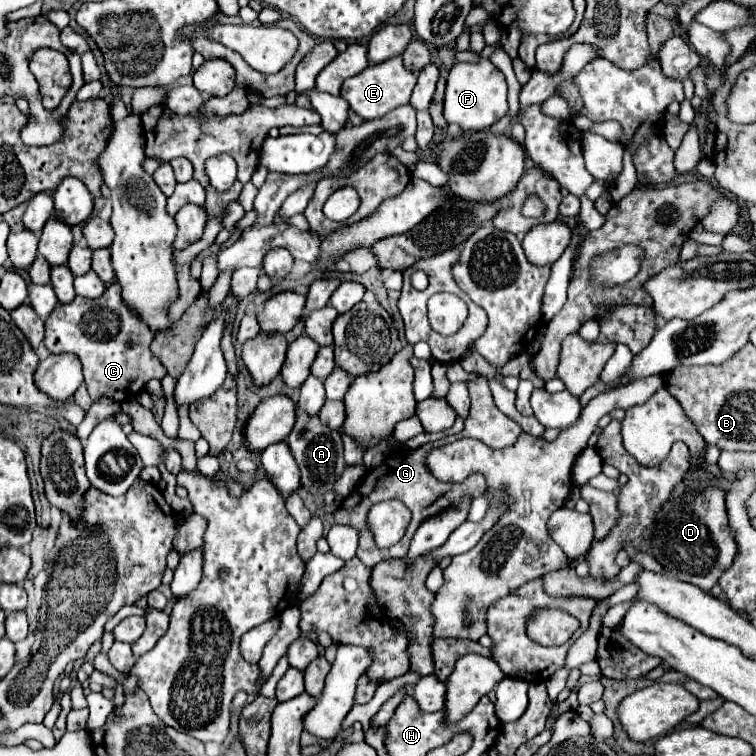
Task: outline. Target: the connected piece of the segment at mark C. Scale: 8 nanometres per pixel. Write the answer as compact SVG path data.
M112 282L100 298L76 296L68 304L58 304L46 318L44 344L52 354L70 352L80 358L92 400L108 394L116 402L124 402L138 396L148 380L166 376L164 366L150 352L152 338L150 328L122 304L118 282Z

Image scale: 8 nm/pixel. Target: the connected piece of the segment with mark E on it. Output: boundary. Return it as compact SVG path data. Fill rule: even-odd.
M392 58L388 62L382 62L380 66L370 64L360 74L348 78L348 82L344 82L344 86L342 86L340 96L344 100L348 100L350 108L358 116L362 116L364 120L374 120L374 118L388 114L390 110L410 102L410 94L412 94L414 84L416 84L416 74L412 70L404 68L402 58Z

